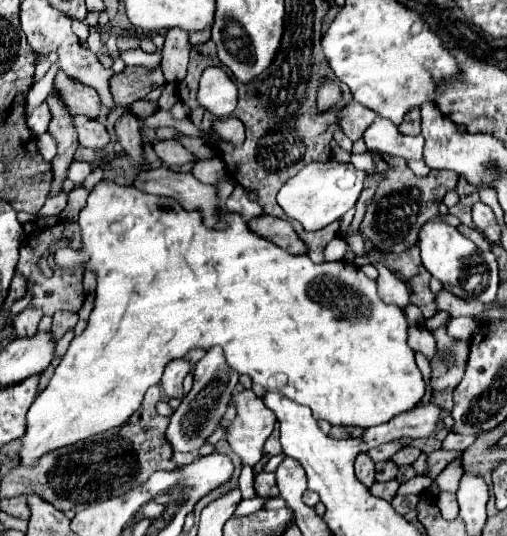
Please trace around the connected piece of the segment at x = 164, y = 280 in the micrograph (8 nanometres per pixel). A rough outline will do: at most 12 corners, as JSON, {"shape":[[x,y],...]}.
{"shape":[[99,182],[89,326],[19,464],[123,426],[173,358],[335,426],[413,410],[403,308],[173,198]]}

